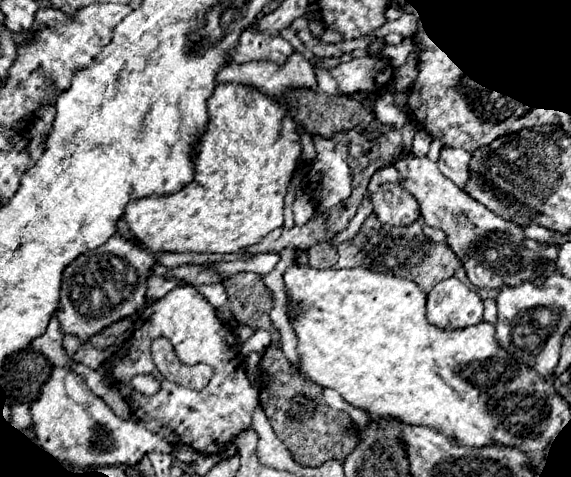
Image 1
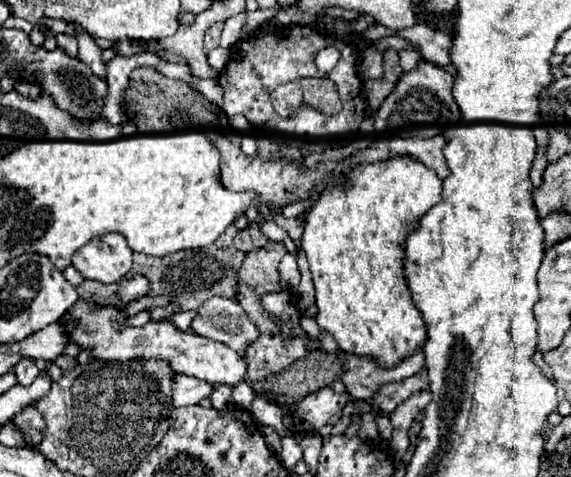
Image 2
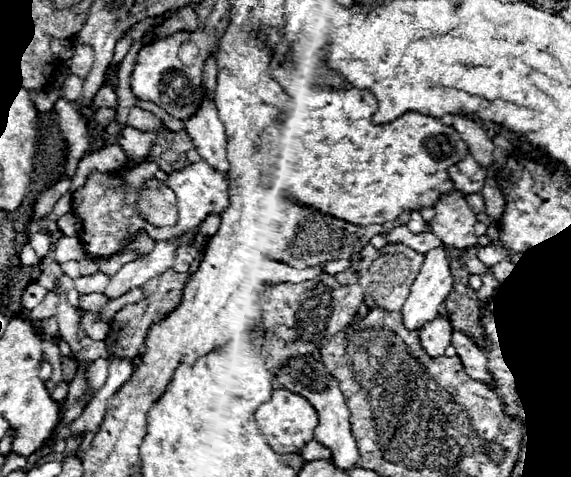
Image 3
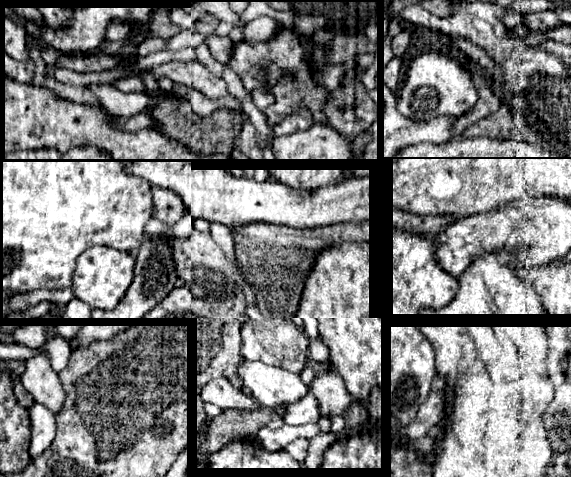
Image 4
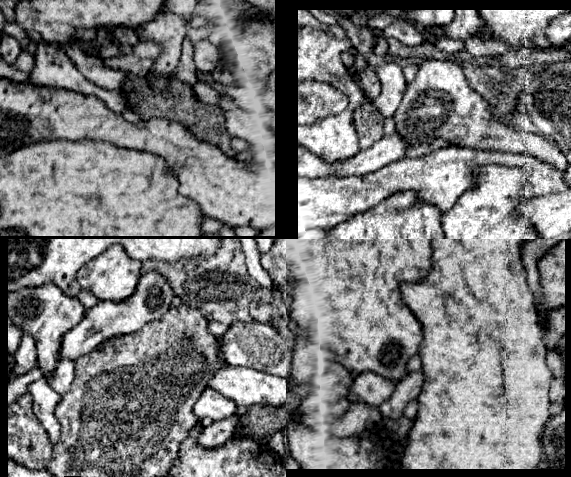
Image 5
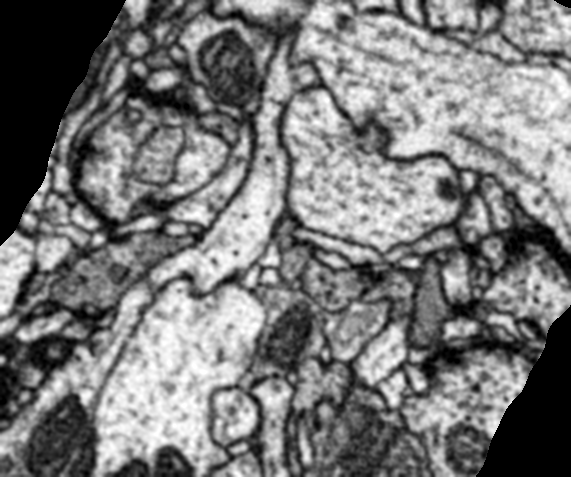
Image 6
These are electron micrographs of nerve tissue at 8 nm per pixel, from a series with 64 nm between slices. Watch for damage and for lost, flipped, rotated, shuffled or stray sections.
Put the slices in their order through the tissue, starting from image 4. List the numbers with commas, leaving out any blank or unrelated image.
4, 3, 5, 6, 2, 1

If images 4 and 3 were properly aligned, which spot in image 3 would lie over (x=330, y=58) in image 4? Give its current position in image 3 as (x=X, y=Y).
(x=112, y=163)

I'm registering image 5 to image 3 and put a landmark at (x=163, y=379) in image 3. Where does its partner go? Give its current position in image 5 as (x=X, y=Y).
(x=120, y=146)

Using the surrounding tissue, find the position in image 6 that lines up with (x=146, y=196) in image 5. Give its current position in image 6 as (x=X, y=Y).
(x=188, y=335)

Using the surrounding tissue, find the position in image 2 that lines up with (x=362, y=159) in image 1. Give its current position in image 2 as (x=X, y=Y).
(x=263, y=340)

